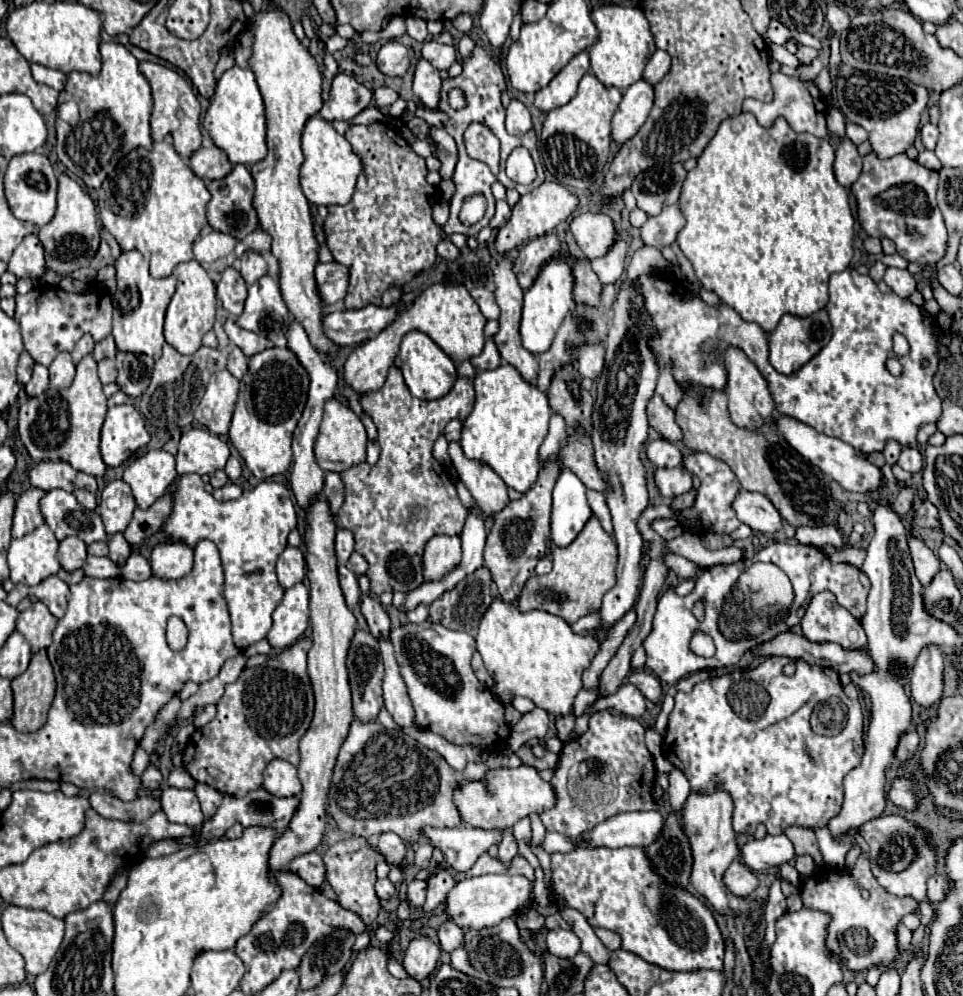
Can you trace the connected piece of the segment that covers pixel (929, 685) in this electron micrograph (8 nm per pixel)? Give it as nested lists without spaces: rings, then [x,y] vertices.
[[[938,646],[922,648],[910,672],[912,700],[918,702],[922,708],[932,708],[940,702],[944,688],[942,670],[944,670],[942,650]]]

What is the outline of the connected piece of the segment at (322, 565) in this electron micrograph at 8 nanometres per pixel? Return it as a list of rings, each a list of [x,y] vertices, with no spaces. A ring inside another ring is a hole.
[[[318,498],[306,512],[306,544],[308,544],[308,580],[310,580],[310,622],[312,622],[312,648],[308,652],[308,676],[312,682],[316,706],[308,732],[300,740],[300,766],[298,778],[302,782],[300,806],[288,826],[288,830],[274,842],[270,852],[270,870],[284,870],[298,854],[316,850],[326,830],[326,790],[330,786],[332,770],[338,750],[348,736],[352,714],[352,696],[346,670],[346,650],[356,630],[356,618],[344,602],[344,594],[338,584],[336,554],[334,554],[334,516],[328,510],[328,502]]]

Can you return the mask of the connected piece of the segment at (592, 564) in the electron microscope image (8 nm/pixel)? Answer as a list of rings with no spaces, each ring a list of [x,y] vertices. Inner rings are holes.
[[[594,516],[584,526],[582,534],[578,534],[578,538],[570,546],[554,548],[554,552],[552,552],[552,560],[554,560],[552,572],[544,574],[544,576],[532,576],[526,582],[526,586],[522,590],[522,596],[518,600],[518,610],[520,612],[546,610],[550,614],[562,616],[568,624],[574,624],[578,618],[582,618],[582,616],[600,608],[602,596],[616,582],[616,576],[614,576],[616,558],[618,558],[618,550],[616,550],[614,538],[610,538],[602,530],[600,522]]]

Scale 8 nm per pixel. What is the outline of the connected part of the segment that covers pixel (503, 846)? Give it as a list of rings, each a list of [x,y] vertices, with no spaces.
[[[506,828],[502,832],[502,842],[498,844],[498,856],[502,858],[502,862],[510,862],[510,858],[514,858],[518,854],[518,848],[516,848],[516,842],[514,842],[514,836],[512,832]]]

